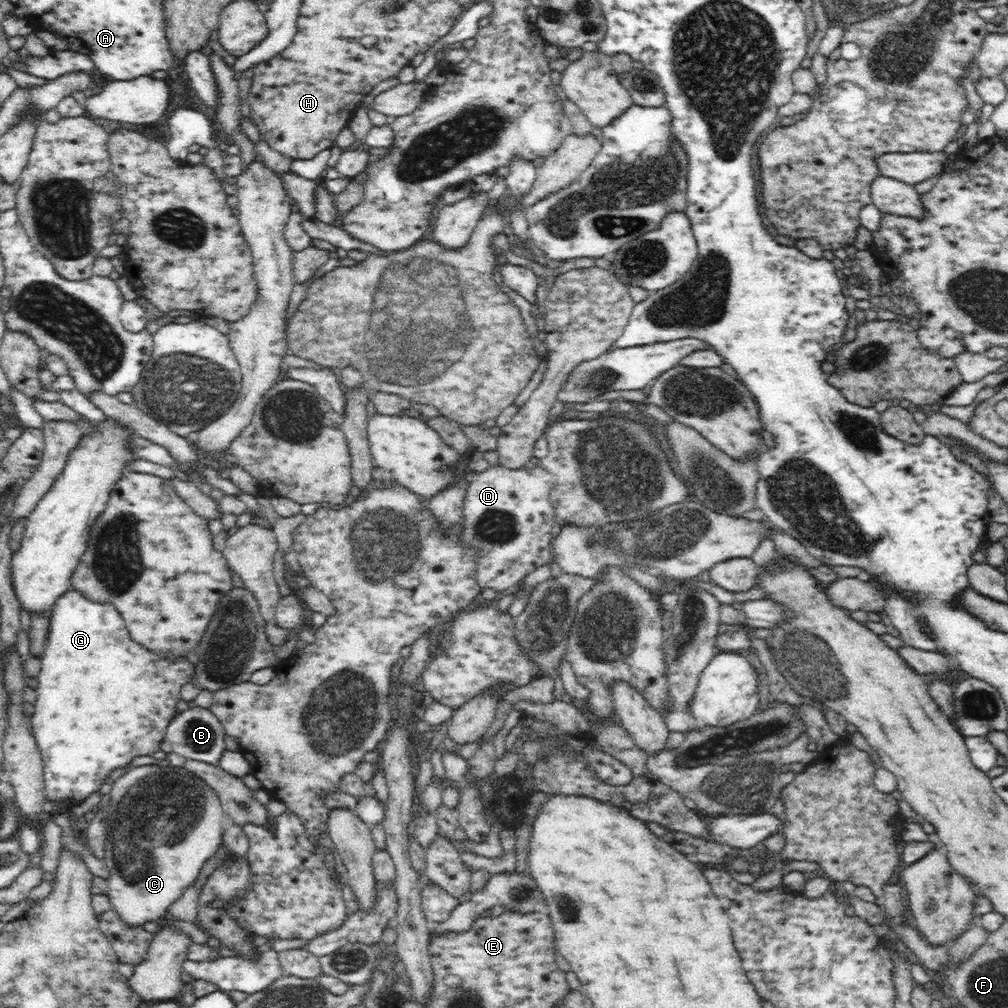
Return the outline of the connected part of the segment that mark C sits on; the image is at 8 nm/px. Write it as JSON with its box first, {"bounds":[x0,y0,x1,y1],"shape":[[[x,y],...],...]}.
{"bounds":[104,766,228,928],"shape":[[[131,766],[113,782],[109,795],[104,861],[110,867],[110,876],[106,895],[110,898],[113,910],[125,924],[140,928],[144,923],[156,922],[168,913],[168,908],[198,878],[204,862],[210,860],[223,844],[223,829],[228,823],[228,816],[214,788],[204,784],[186,767]]]}

